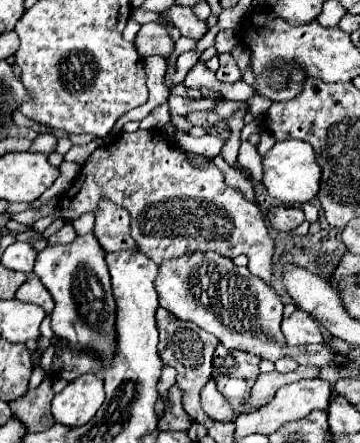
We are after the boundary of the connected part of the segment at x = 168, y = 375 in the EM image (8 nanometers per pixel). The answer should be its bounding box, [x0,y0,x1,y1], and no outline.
[157,366,176,411]

